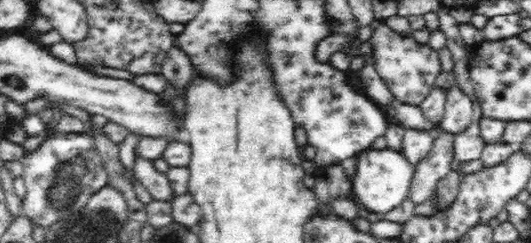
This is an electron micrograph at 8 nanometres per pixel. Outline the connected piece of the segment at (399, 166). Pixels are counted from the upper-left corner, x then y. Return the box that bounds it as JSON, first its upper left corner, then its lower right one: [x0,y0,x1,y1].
[352,148,416,215]

